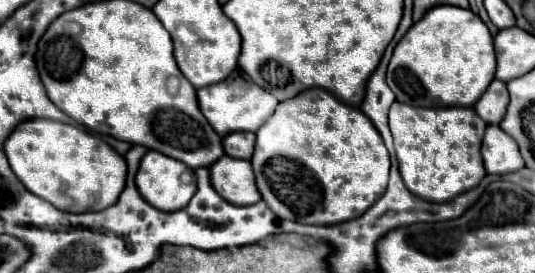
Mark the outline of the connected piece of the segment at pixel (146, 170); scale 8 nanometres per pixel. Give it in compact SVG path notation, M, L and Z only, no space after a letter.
M148 151L140 161L136 187L152 207L158 207L162 211L176 211L186 207L186 203L192 199L196 191L196 177L194 177L194 169L186 167L184 163L178 163L176 159L170 159L158 151Z

